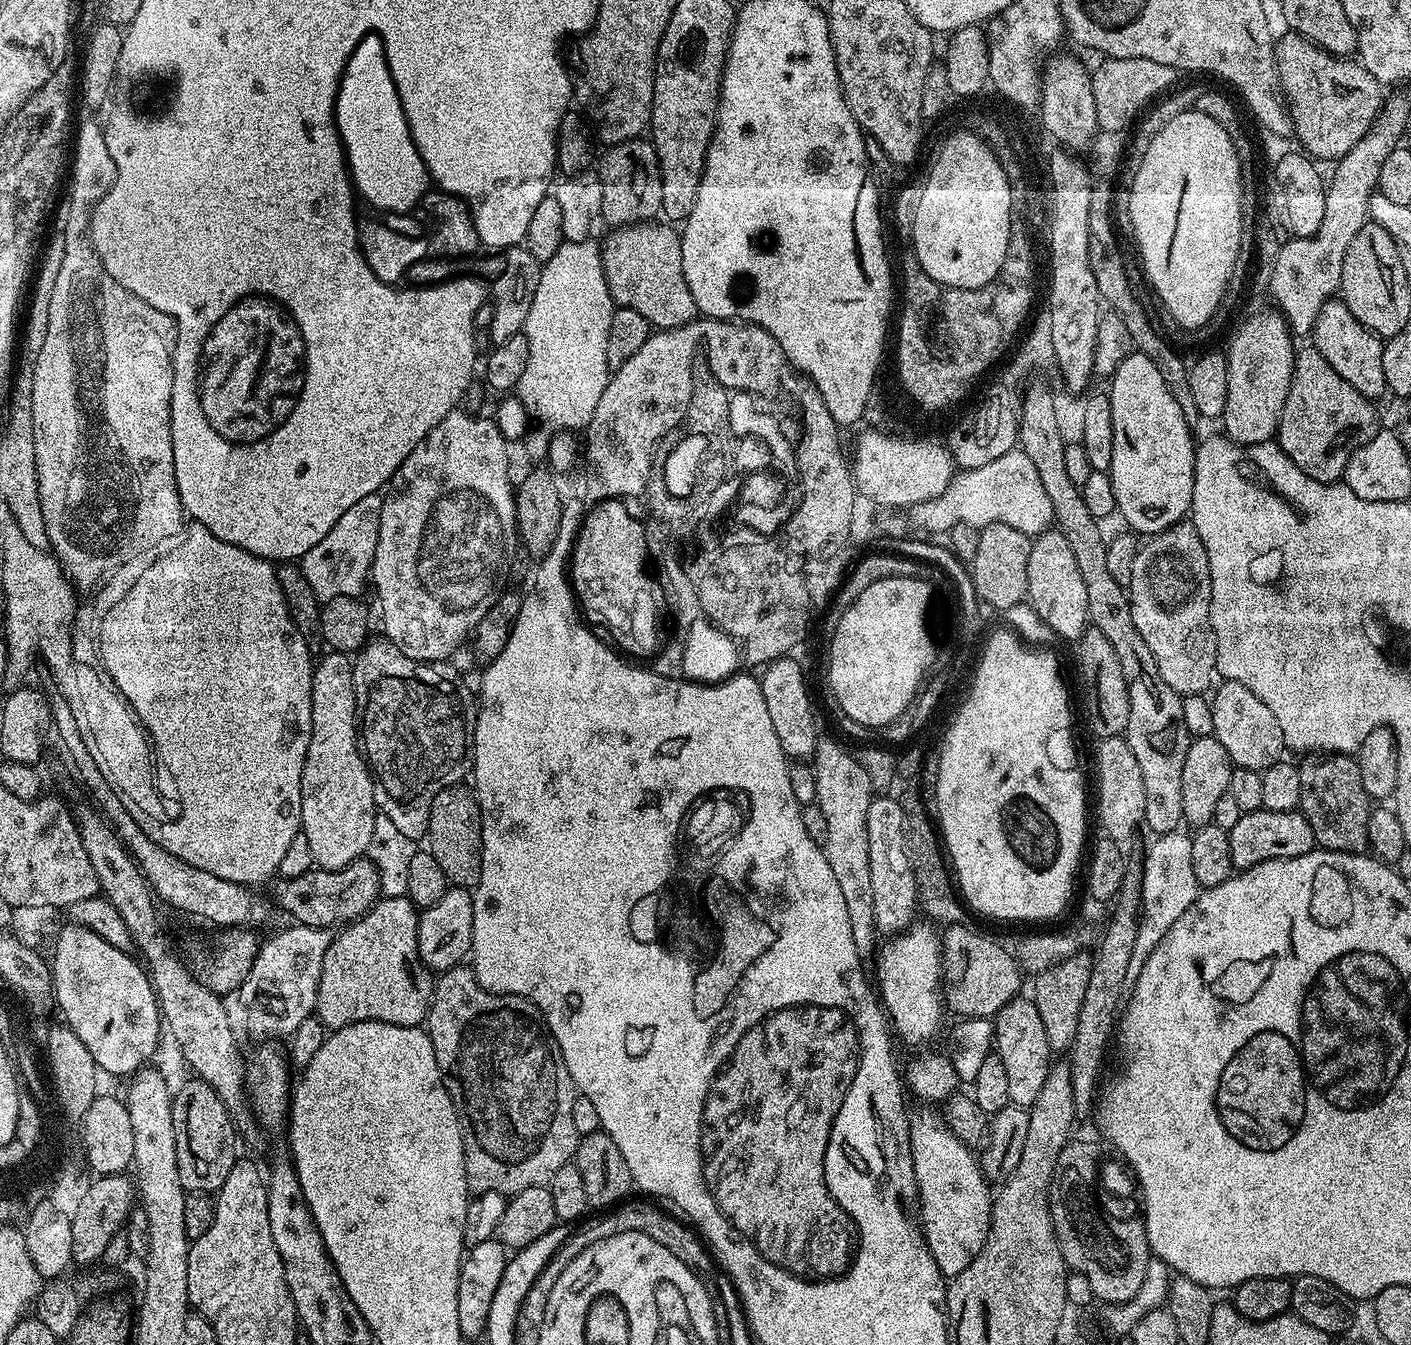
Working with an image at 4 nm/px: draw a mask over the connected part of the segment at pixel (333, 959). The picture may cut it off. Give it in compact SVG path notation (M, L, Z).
M407 895L385 896L377 900L366 915L341 927L333 935L326 950L326 958L322 958L322 974L318 978L314 1013L323 1022L325 1029L345 1028L354 1022L367 1020L414 1028L427 1021L428 1008L434 995L434 976L418 954L419 921L420 912Z

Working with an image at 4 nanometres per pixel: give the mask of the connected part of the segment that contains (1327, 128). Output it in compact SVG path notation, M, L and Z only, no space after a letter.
M1287 35L1275 41L1276 69L1280 75L1280 87L1288 105L1288 114L1298 129L1298 136L1300 132L1299 147L1317 161L1335 162L1358 146L1360 139L1376 123L1381 108L1386 104L1385 85L1380 84L1378 78L1374 78L1374 74L1370 74L1370 70L1366 70L1355 59L1330 54L1309 42L1305 36Z

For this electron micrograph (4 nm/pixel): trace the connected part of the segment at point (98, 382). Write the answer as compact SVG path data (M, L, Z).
M99 123L81 126L80 133L76 136L76 153L73 156L71 153L70 156L70 170L71 166L72 185L68 188L68 201L66 201L67 210L71 215L63 223L63 248L58 253L60 265L56 268L56 277L50 280L52 292L46 309L48 321L44 324L44 341L36 352L36 358L34 357L31 361L33 366L33 443L37 448L35 461L39 467L38 502L45 522L46 534L49 536L48 548L60 561L65 576L72 581L72 587L76 589L78 607L75 623L96 626L101 621L96 614L102 614L102 610L106 608L106 568L134 556L138 550L144 552L146 548L152 548L158 538L162 538L164 534L176 532L179 523L186 520L186 513L174 482L174 450L170 434L170 402L174 386L172 349L176 342L176 321L162 314L162 310L154 310L154 306L142 302L142 298L130 294L126 286L114 282L106 266L102 266L92 245L90 235L92 212L96 208L96 203L107 194L110 187L109 178L115 177L116 174L114 158L110 158L110 150L106 146L106 138Z

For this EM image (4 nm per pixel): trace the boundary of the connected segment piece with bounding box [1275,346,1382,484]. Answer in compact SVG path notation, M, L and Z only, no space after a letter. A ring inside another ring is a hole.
M1315 346L1307 347L1301 347L1297 351L1290 394L1286 394L1286 406L1282 410L1275 439L1290 458L1290 462L1298 466L1298 470L1323 484L1335 484L1343 477L1348 459L1381 431L1382 424L1376 417L1377 405L1362 394L1358 394L1358 390L1354 390L1354 386L1350 386L1350 382L1346 382L1346 378L1342 378L1342 374L1338 374L1338 370L1334 370L1334 366L1326 362L1326 358L1322 358L1322 354Z

